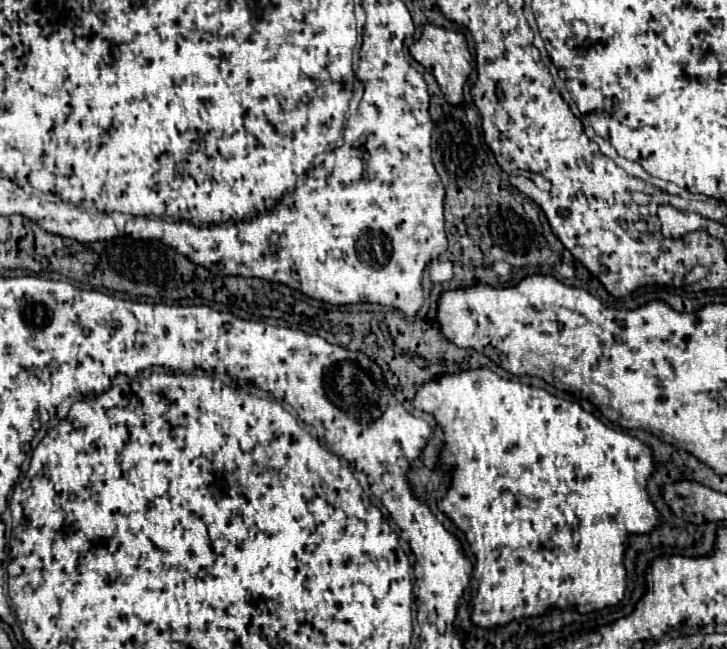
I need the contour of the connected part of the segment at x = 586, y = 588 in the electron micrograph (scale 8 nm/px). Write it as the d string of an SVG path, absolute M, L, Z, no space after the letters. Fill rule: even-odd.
M471 369L457 375L443 375L439 379L427 381L419 387L413 405L425 413L431 413L445 433L445 445L441 451L441 461L447 465L453 465L453 481L447 495L441 499L439 509L465 533L477 563L475 563L475 577L479 581L479 593L473 601L473 623L481 627L499 627L507 625L511 619L521 619L531 615L541 615L549 607L575 607L581 613L589 613L595 609L603 609L609 605L615 605L623 599L625 593L625 567L623 567L623 553L625 553L625 541L629 533L649 533L659 525L659 513L655 505L651 503L645 483L649 475L653 473L653 457L651 449L641 443L639 439L631 437L624 430L611 429L603 425L597 417L583 411L577 402L567 399L559 399L555 395L549 395L545 389L513 383L507 379L499 379L489 369Z

